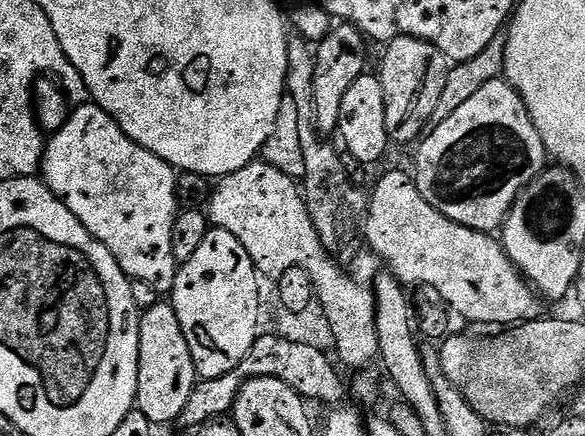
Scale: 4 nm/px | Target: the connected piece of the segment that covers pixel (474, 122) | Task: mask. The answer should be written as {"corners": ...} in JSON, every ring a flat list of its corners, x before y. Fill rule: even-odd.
{"corners":[[503,77,490,80,490,84,485,84,476,95,470,96,466,104,459,105,434,132,423,135,415,150,414,181,421,196,435,210,442,212,442,216,489,235,503,227,504,218,516,197,550,162,548,150,542,144,542,136,538,136,538,128,534,128,534,120,530,120,530,112,526,112,522,96]]}

